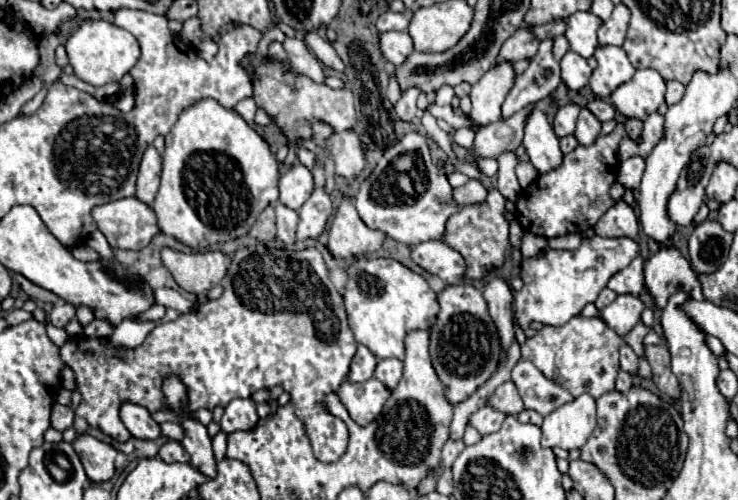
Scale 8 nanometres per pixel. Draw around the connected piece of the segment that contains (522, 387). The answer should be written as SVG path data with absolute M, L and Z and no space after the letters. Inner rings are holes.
M527 360L517 362L517 366L511 372L511 380L521 394L525 408L533 408L543 416L547 416L551 410L563 406L563 402L569 402L573 398L559 384L547 380Z

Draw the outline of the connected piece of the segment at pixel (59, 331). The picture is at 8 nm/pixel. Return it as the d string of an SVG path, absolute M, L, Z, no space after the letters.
M47 324L47 336L51 338L51 342L53 344L57 344L57 346L63 346L65 342L67 342L67 332L63 330L63 328L57 328L57 326L51 326L51 324Z

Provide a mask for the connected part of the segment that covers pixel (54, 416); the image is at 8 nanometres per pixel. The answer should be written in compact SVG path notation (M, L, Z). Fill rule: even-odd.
M53 402L51 406L51 426L59 432L63 432L65 428L71 428L73 426L73 408L69 406L61 406L59 402Z

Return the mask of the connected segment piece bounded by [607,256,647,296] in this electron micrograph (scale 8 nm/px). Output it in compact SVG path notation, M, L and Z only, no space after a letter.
M637 256L627 268L619 270L619 274L615 274L615 278L611 278L611 282L607 284L611 290L615 290L617 294L633 294L639 296L643 292L647 292L645 288L645 278L643 278L643 258Z

